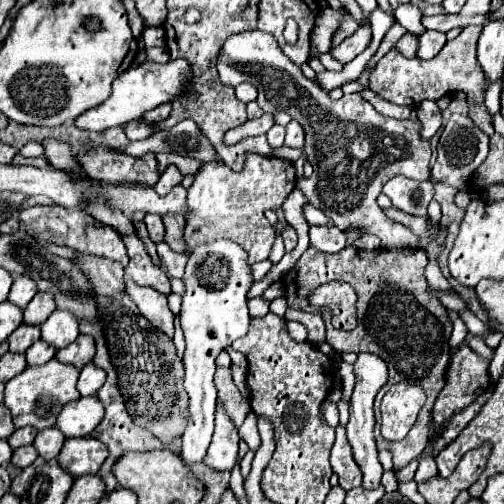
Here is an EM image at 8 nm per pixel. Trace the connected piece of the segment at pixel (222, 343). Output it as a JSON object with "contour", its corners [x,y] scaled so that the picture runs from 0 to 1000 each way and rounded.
{"contour":[[[429,474],[421,482],[397,482],[373,502],[373,522],[365,538],[369,577],[361,585],[357,641],[369,669],[365,696],[365,768],[377,788],[377,839],[361,863],[361,915],[369,923],[401,919],[417,867],[425,855],[425,808],[429,808],[429,768],[421,760],[433,700],[464,681],[472,669],[492,661],[492,577],[500,569],[500,530],[492,522],[492,502],[456,474]]]}

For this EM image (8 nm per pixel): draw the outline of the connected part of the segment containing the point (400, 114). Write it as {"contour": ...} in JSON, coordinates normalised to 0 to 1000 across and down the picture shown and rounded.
{"contour":[[[722,181],[718,192],[726,200],[734,200],[746,212],[746,220],[754,220],[758,228],[770,228],[770,232],[782,232],[782,236],[825,236],[825,216],[821,212],[802,212],[802,208],[770,204],[766,196],[754,196],[738,181]]]}

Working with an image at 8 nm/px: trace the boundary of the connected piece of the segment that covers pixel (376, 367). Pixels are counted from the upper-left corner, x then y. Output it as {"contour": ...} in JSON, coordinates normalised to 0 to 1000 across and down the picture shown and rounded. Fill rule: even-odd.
{"contour":[[[710,700],[710,716],[702,720],[702,748],[706,748],[706,768],[702,768],[702,784],[698,784],[698,796],[694,796],[694,839],[687,843],[687,859],[690,859],[690,875],[698,883],[702,911],[706,911],[710,927],[718,931],[718,966],[742,970],[742,966],[754,962],[762,931],[758,931],[758,923],[746,907],[738,800],[742,800],[742,788],[754,776],[754,768],[770,756],[766,720],[742,700]]]}

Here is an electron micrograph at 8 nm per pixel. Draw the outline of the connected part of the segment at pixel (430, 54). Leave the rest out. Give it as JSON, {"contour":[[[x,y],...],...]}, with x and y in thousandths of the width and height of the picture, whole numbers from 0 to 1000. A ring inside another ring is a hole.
{"contour":[[[845,60],[829,69],[831,93],[827,113],[849,119],[863,113],[887,83],[885,65],[867,60]]]}

